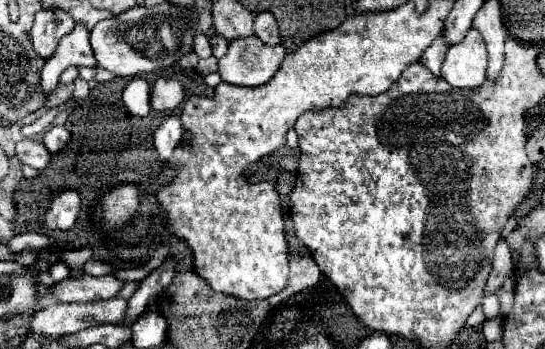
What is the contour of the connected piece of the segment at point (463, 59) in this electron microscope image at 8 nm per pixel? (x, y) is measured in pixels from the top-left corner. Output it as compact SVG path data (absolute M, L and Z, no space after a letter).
M469 29L463 43L451 47L443 61L443 79L461 89L477 89L485 83L487 51L477 29Z

